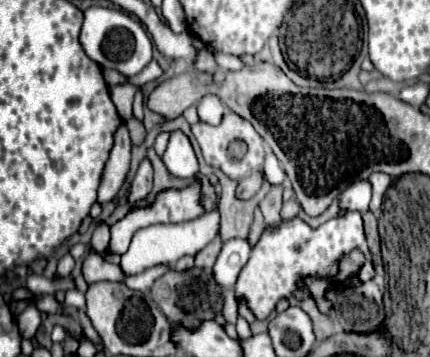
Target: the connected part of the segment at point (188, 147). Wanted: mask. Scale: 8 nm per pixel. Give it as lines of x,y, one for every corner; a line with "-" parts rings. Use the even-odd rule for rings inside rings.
182,132
170,134
162,162
174,178
192,178
198,172
198,160
192,150
192,144

